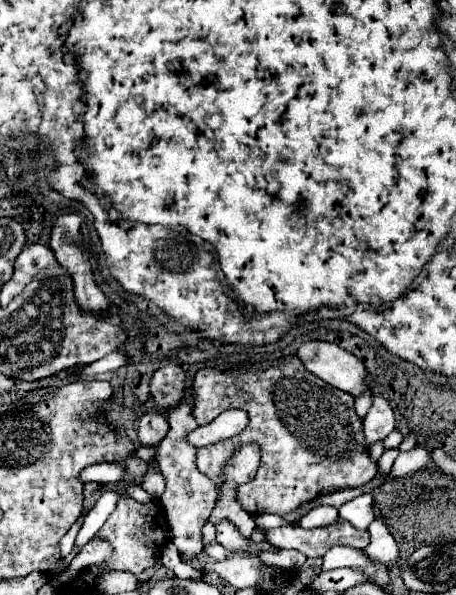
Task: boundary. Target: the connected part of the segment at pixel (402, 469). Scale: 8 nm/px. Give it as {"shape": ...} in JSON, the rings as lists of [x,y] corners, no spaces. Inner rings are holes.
{"shape":[[[414,447],[414,451],[406,451],[406,453],[400,453],[390,469],[390,477],[392,479],[398,479],[398,477],[408,477],[412,475],[414,471],[420,471],[424,469],[424,465],[428,463],[430,455],[424,447]]]}

